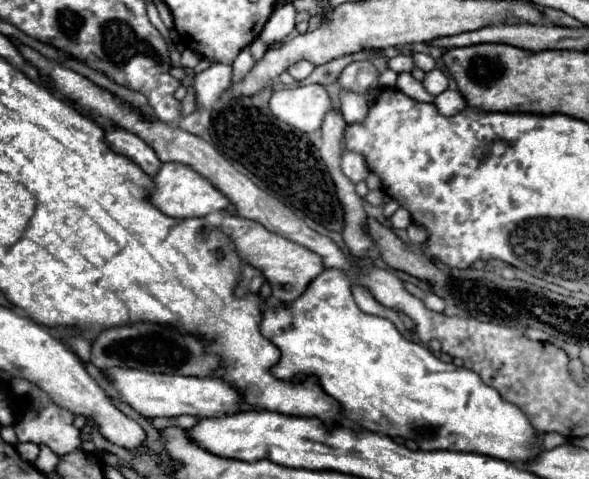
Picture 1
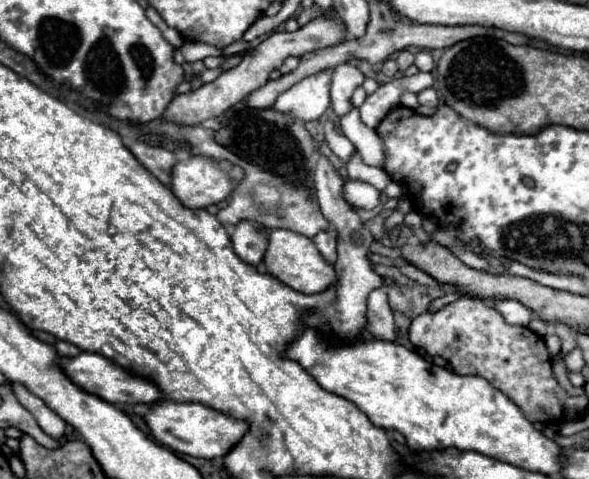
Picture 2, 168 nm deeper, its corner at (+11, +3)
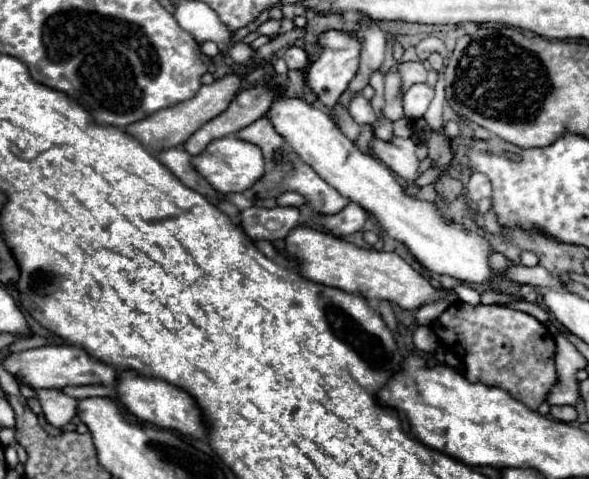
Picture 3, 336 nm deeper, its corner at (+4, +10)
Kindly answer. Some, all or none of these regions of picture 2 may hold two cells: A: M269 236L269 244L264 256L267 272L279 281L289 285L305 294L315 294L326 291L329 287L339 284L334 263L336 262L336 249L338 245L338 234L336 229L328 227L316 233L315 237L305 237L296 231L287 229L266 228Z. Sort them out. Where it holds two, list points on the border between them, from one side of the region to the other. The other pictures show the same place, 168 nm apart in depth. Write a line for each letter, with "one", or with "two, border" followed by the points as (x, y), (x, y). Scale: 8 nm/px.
A: two, border (312, 238), (312, 242), (317, 250), (333, 264)

